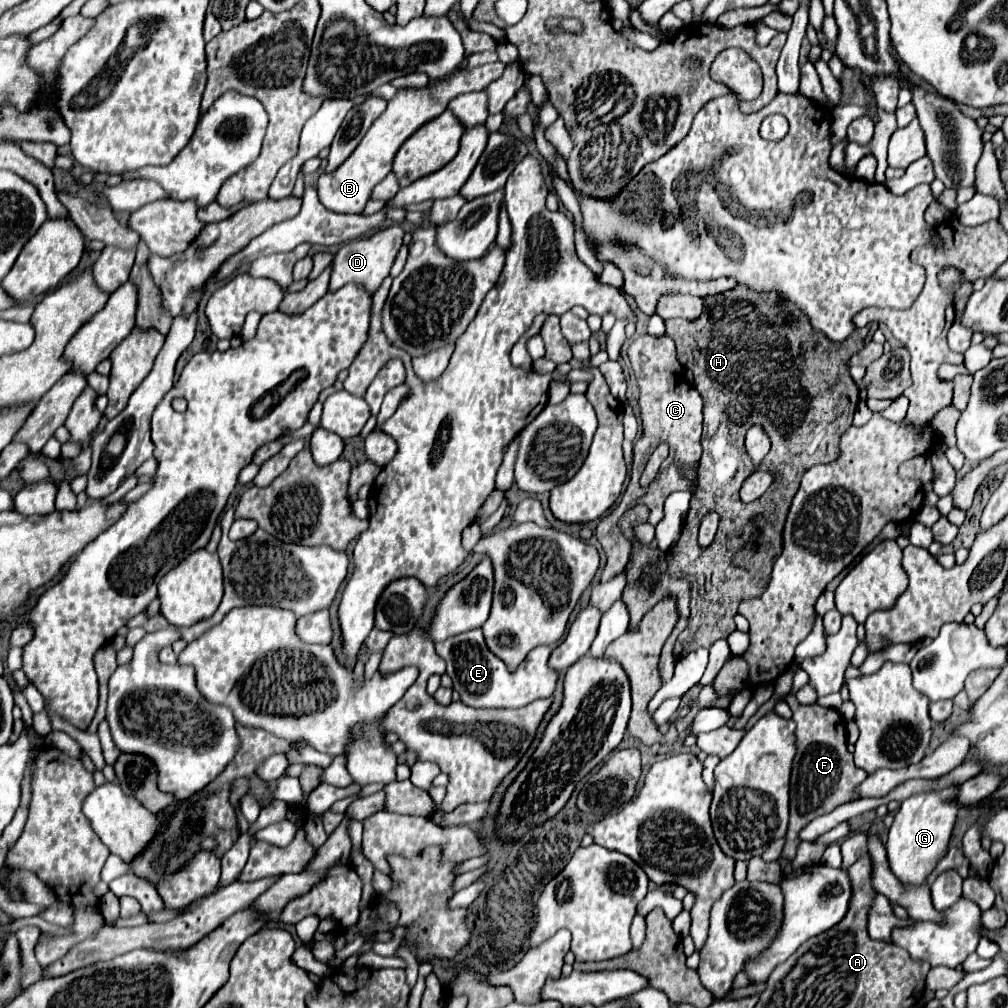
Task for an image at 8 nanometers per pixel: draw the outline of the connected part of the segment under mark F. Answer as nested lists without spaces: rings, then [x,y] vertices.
[[[792,694],[784,696],[792,708],[792,720],[796,722],[796,756],[792,762],[792,784],[790,784],[790,824],[782,858],[792,860],[798,848],[798,832],[814,818],[832,812],[836,806],[854,800],[854,786],[860,784],[866,774],[856,768],[852,754],[846,748],[844,718],[834,708],[820,704],[802,706]]]

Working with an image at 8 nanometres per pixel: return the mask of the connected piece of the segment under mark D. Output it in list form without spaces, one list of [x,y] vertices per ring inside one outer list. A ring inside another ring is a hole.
[[[390,226],[386,230],[372,234],[370,238],[356,238],[352,242],[346,242],[334,256],[328,292],[336,292],[338,288],[346,286],[346,284],[360,284],[370,294],[374,294],[376,288],[380,286],[380,280],[384,280],[388,276],[390,266],[398,254],[398,248],[402,246],[402,238],[404,238],[402,226]]]

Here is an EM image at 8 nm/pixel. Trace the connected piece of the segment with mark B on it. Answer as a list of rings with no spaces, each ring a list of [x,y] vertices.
[[[504,62],[484,64],[474,70],[456,70],[448,78],[444,78],[436,84],[430,84],[422,90],[410,90],[410,92],[400,90],[388,102],[384,116],[380,116],[370,126],[370,130],[366,132],[366,136],[362,138],[358,148],[348,156],[348,160],[344,160],[344,164],[340,164],[340,168],[336,168],[336,172],[322,172],[320,174],[320,178],[318,178],[320,202],[328,210],[338,210],[344,214],[348,214],[352,210],[364,210],[366,202],[370,200],[372,188],[392,170],[392,158],[398,152],[398,148],[404,144],[404,140],[410,138],[422,124],[440,116],[446,110],[446,104],[454,96],[474,92],[474,90],[484,90],[492,80],[496,80],[504,74],[504,68],[506,68]]]

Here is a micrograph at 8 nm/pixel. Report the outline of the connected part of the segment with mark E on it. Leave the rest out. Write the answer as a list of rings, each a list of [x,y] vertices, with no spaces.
[[[480,628],[452,636],[444,642],[436,644],[436,652],[446,660],[448,664],[448,674],[454,682],[454,690],[460,694],[460,700],[466,706],[474,706],[474,708],[520,708],[526,706],[538,698],[550,698],[554,688],[556,688],[556,680],[558,680],[558,672],[548,668],[548,646],[540,646],[534,648],[532,652],[528,652],[528,656],[524,658],[524,662],[510,672],[508,666],[490,652],[490,648],[484,644],[484,634]]]

